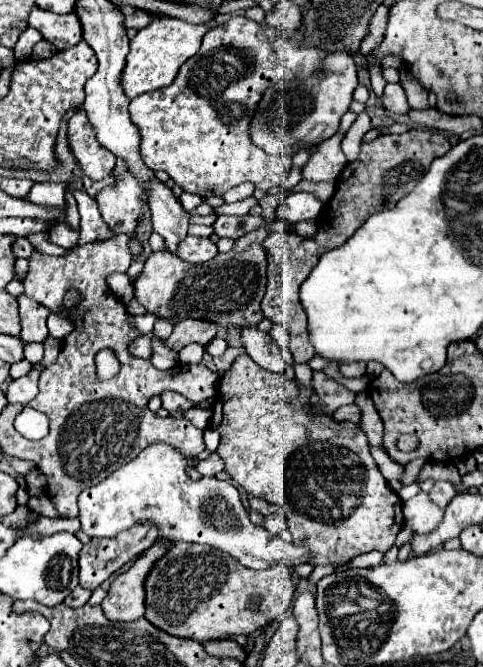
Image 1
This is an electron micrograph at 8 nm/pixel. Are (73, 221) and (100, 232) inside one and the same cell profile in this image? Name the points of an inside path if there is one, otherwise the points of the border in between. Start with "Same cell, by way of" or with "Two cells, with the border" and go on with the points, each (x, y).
Two cells, with the border (72, 191), (73, 196), (75, 197), (75, 200), (78, 204), (78, 211), (80, 214), (80, 230)

